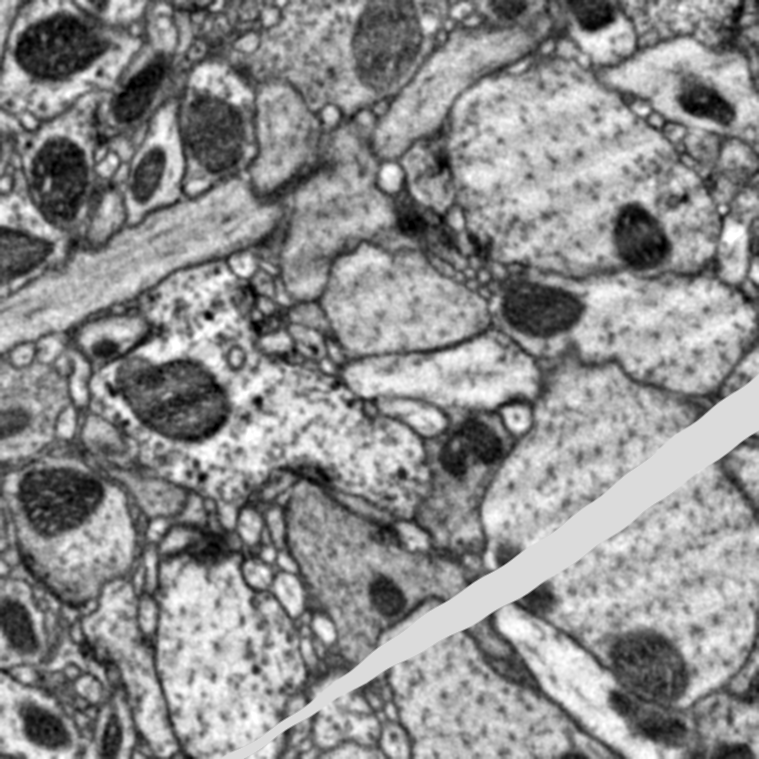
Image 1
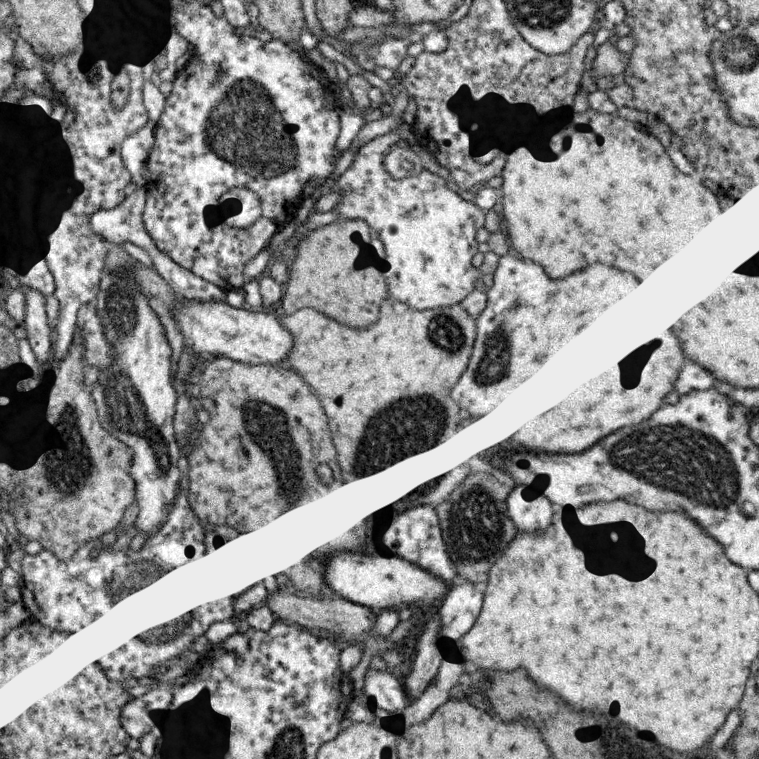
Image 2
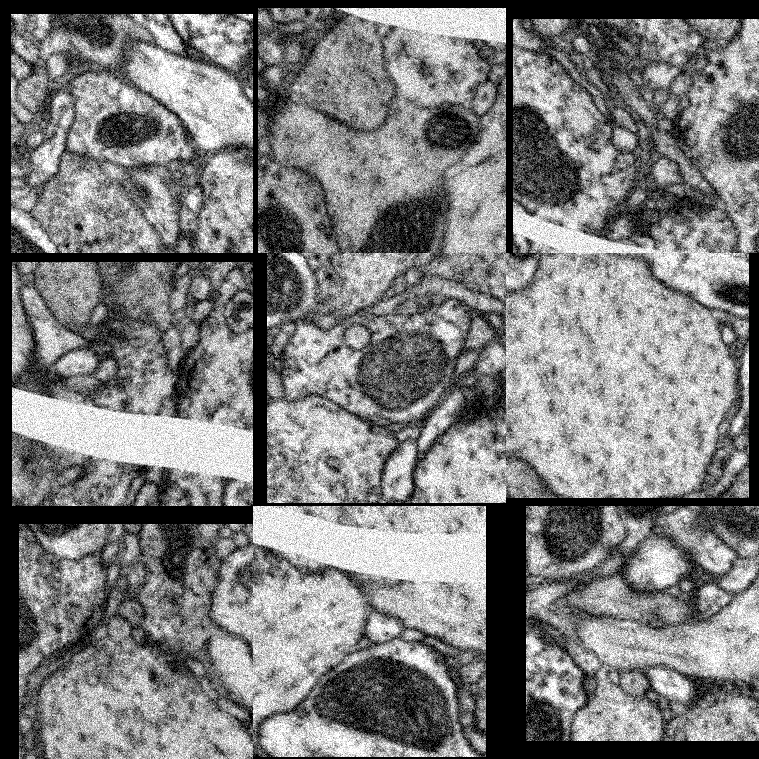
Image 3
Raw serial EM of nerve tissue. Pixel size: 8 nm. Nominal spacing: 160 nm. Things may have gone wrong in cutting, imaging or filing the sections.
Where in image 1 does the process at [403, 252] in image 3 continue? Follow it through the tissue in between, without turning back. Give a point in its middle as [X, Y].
[377, 301]

